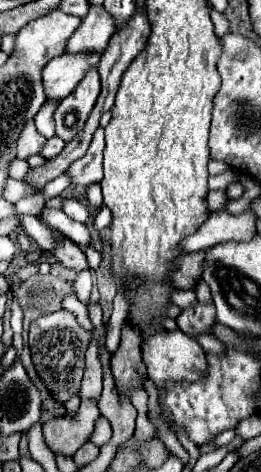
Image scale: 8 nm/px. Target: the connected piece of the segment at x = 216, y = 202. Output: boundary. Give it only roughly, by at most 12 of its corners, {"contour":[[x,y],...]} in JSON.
{"contour":[[222,190],[208,194],[208,208],[222,210],[228,202]]}

